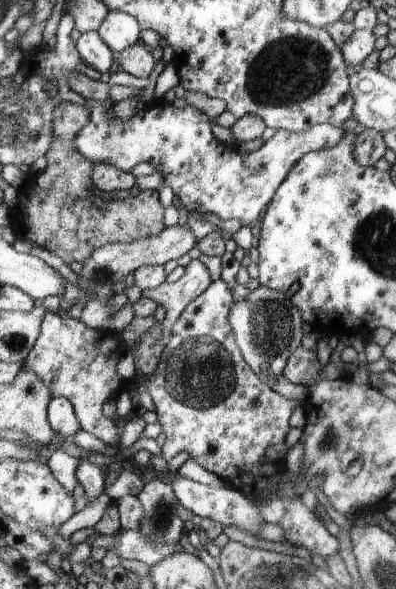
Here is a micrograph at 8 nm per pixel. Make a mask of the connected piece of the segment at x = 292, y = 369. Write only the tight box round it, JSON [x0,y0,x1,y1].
[283,345,322,386]

